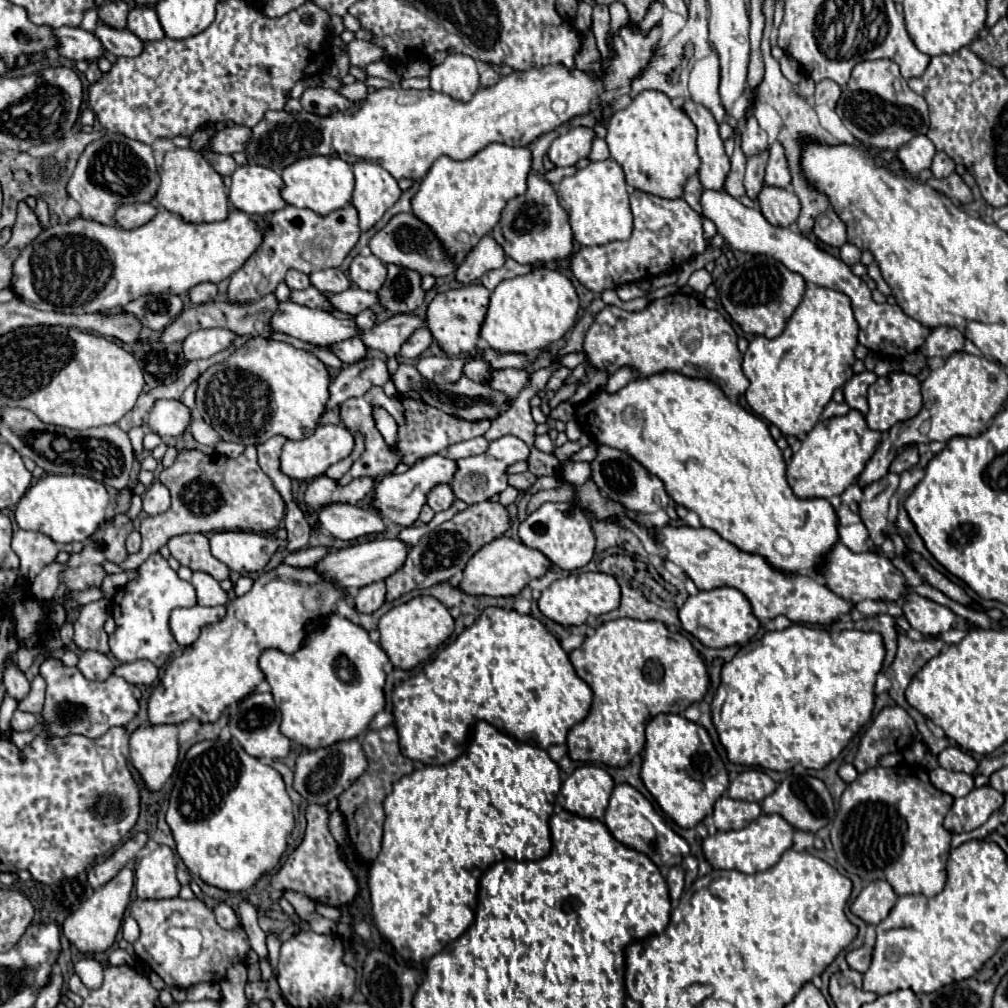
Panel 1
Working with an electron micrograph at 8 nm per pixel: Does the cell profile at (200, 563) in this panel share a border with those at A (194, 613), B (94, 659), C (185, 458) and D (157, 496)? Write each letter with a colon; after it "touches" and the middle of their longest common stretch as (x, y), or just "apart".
A: apart
B: apart
C: touches (187, 532)
D: apart

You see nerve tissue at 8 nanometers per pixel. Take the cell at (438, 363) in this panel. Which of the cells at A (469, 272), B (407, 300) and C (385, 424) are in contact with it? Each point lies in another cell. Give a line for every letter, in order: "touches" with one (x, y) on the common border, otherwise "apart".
A: apart
B: apart
C: apart

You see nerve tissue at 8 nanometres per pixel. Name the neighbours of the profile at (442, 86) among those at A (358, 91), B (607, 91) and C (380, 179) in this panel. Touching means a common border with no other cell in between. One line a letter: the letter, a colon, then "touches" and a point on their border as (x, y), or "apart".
A: apart
B: touches (452, 97)
C: apart

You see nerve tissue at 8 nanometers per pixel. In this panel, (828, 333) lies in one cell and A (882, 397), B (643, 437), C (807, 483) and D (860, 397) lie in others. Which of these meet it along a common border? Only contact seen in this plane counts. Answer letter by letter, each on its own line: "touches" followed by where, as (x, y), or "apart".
A: apart
B: touches (760, 417)
C: touches (812, 428)
D: touches (848, 380)

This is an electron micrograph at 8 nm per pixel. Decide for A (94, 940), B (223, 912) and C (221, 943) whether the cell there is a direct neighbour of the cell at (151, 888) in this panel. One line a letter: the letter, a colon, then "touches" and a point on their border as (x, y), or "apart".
A: touches (133, 884)
B: apart
C: touches (155, 898)

